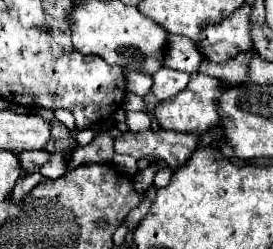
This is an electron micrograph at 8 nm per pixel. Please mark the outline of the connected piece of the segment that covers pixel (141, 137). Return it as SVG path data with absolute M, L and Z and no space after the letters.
M166 130L124 132L114 136L114 152L134 158L160 158L168 168L178 170L200 148L202 134L180 134Z

